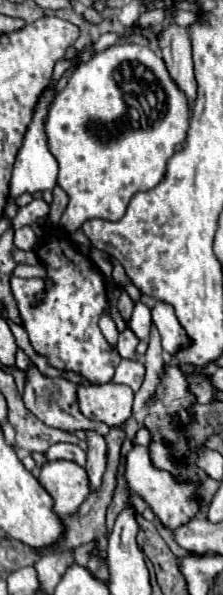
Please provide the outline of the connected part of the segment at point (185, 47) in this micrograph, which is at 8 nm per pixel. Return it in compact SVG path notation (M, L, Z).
M169 24L157 36L157 44L161 48L161 56L165 60L165 66L171 74L173 82L187 96L187 102L191 108L197 98L197 80L195 80L195 72L193 72L191 40L189 40L187 32L177 24Z

